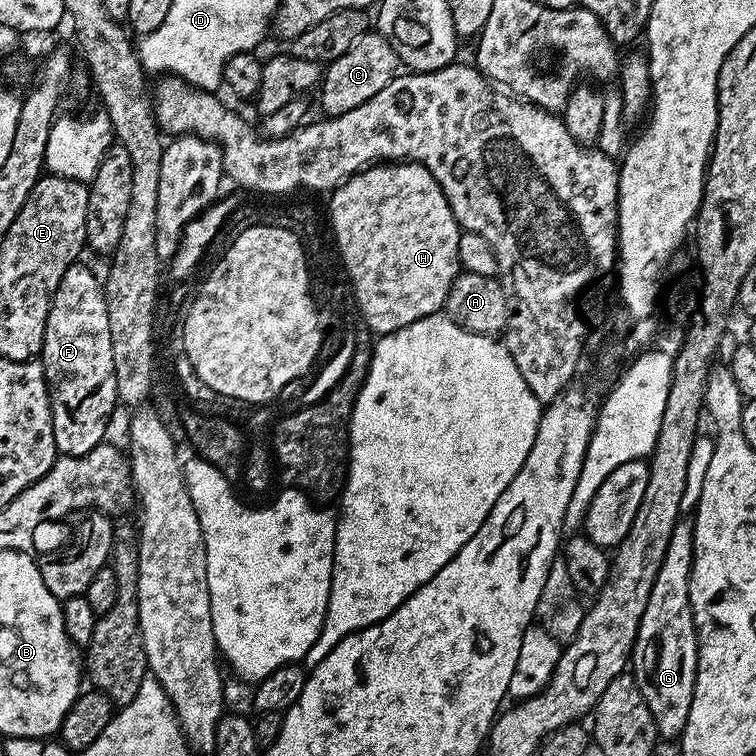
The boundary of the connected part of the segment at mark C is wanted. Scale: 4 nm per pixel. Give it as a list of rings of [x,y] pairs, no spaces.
[[[375,30],[363,32],[346,54],[323,69],[322,83],[318,88],[320,108],[324,111],[321,113],[325,117],[341,116],[346,110],[354,110],[354,106],[362,106],[362,102],[374,98],[374,94],[378,94],[378,90],[382,90],[382,86],[389,84],[397,74],[398,61],[392,41]]]

